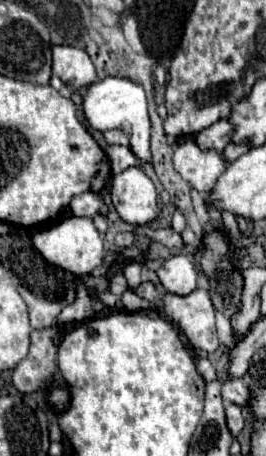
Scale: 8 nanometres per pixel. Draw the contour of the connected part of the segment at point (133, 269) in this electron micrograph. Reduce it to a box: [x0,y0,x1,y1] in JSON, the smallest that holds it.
[123,262,141,290]

